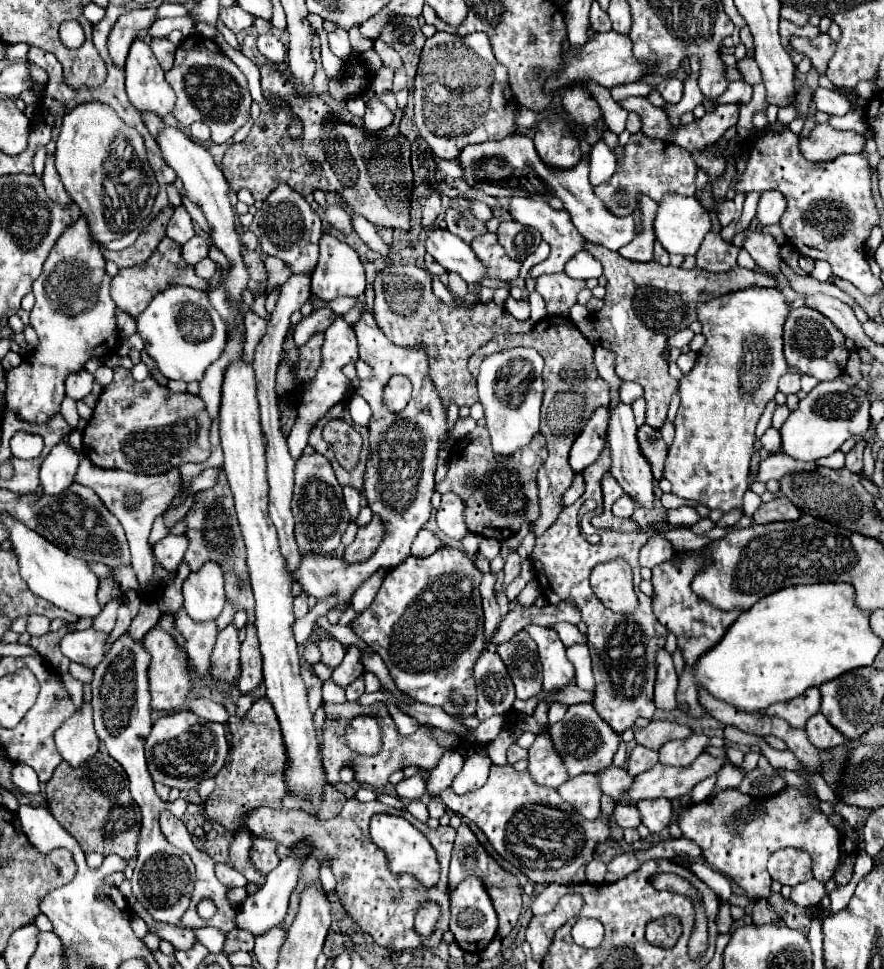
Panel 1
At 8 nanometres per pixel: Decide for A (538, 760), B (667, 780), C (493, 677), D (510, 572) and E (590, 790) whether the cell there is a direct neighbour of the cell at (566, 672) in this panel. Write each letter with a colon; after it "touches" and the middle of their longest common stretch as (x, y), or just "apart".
A: apart
B: apart
C: apart
D: apart
E: apart

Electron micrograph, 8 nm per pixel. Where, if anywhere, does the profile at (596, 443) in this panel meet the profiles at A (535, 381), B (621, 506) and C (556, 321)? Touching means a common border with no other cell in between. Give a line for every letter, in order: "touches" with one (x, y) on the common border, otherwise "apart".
A: apart
B: apart
C: touches (578, 435)

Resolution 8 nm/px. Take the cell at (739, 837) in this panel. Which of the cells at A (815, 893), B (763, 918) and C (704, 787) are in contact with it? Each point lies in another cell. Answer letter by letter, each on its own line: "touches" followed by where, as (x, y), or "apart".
A: touches (818, 881)
B: touches (759, 897)
C: touches (699, 802)

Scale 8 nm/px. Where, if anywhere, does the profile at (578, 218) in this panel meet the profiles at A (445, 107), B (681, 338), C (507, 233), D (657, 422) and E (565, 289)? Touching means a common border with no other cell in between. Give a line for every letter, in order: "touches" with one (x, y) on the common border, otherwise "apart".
A: touches (484, 141)
B: apart
C: apart
D: touches (603, 246)
E: apart

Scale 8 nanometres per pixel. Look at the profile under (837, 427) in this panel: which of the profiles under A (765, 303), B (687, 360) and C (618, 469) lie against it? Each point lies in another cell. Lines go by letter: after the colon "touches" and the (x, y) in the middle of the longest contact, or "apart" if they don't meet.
A: apart
B: apart
C: apart

